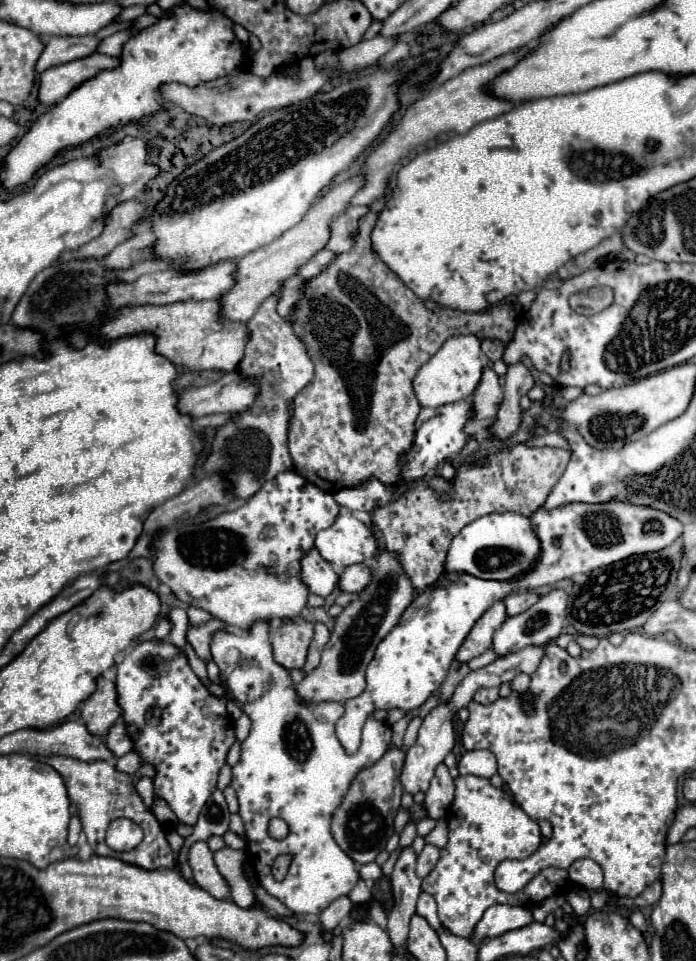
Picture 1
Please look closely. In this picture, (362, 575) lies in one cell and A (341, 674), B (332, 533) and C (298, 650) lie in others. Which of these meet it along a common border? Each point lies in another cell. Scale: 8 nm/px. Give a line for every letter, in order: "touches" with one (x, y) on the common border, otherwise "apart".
A: touches (369, 582)
B: touches (352, 565)
C: apart

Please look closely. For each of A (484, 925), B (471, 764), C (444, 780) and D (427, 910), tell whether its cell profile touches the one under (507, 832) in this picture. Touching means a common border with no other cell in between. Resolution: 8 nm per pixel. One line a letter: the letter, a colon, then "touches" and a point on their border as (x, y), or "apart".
A: touches (494, 905)
B: touches (475, 775)
C: touches (452, 799)
D: touches (436, 906)

